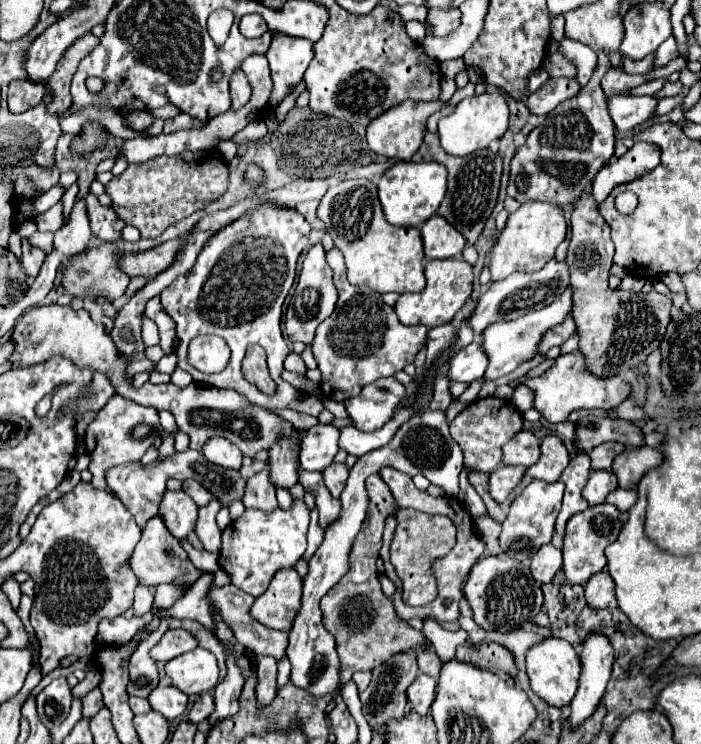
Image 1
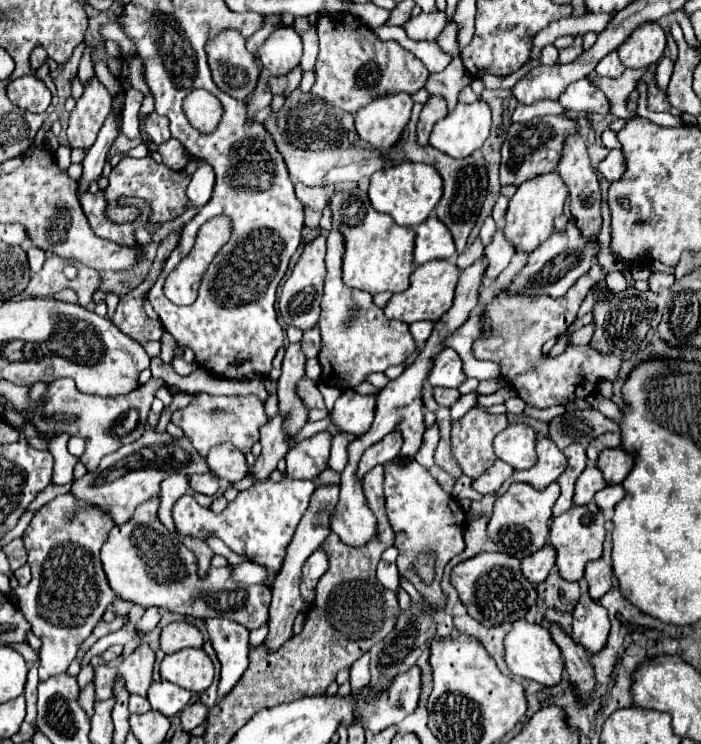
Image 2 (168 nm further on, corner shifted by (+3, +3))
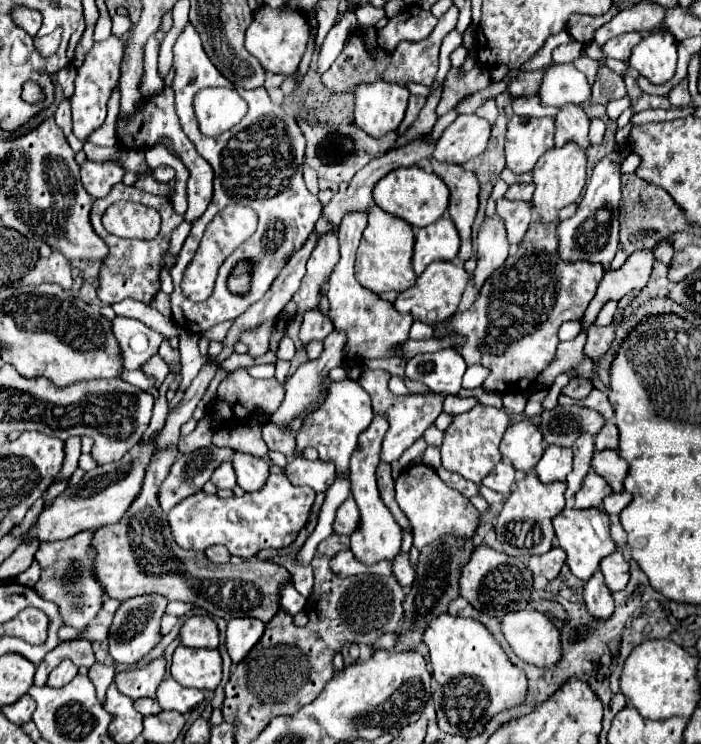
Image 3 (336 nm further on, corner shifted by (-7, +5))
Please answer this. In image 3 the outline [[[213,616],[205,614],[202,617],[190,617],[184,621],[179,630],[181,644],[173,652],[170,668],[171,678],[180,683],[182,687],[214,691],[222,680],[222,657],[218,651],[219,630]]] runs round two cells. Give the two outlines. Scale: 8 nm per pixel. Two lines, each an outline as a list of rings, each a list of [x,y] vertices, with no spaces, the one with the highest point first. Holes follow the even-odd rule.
[[[213,616],[190,617],[179,630],[179,641],[189,648],[216,649],[219,647],[219,630]]]
[[[180,644],[173,653],[171,678],[182,687],[216,690],[223,676],[223,660],[218,648],[189,648]]]

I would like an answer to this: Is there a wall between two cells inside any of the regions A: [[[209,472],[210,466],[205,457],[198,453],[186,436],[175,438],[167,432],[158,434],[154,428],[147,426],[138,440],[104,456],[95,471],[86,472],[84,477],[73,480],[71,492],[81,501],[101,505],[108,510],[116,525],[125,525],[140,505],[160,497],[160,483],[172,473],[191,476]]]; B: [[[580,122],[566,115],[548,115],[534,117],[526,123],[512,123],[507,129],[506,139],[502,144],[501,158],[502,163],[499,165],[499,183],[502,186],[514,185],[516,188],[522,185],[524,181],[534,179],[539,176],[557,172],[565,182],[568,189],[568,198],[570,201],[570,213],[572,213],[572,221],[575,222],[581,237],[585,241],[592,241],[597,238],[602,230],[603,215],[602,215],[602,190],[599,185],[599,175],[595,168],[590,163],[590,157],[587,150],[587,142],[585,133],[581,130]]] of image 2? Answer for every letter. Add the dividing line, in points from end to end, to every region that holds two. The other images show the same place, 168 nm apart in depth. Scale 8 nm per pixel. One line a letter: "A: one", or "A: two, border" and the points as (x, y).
A: one
B: two, border (581, 130), (571, 135), (563, 144), (561, 156), (555, 168), (556, 171)

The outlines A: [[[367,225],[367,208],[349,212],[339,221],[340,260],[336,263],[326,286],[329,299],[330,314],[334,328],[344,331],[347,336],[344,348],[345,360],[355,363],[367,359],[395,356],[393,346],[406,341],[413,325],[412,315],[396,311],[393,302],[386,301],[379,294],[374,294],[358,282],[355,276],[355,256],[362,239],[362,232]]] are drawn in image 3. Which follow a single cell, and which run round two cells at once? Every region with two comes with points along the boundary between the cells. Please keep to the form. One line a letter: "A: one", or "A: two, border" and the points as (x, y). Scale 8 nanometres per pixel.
A: one

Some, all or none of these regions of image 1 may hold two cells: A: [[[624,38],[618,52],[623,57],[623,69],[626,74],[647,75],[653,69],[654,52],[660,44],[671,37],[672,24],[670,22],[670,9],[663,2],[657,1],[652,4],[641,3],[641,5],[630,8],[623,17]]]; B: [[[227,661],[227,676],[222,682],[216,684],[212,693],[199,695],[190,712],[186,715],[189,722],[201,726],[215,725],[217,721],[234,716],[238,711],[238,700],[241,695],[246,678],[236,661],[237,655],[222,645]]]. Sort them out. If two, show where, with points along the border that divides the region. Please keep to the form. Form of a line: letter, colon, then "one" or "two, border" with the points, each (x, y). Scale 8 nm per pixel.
A: two, border (653, 54), (648, 53), (640, 59), (624, 57)
B: two, border (212, 693), (213, 710), (208, 716), (207, 723)

